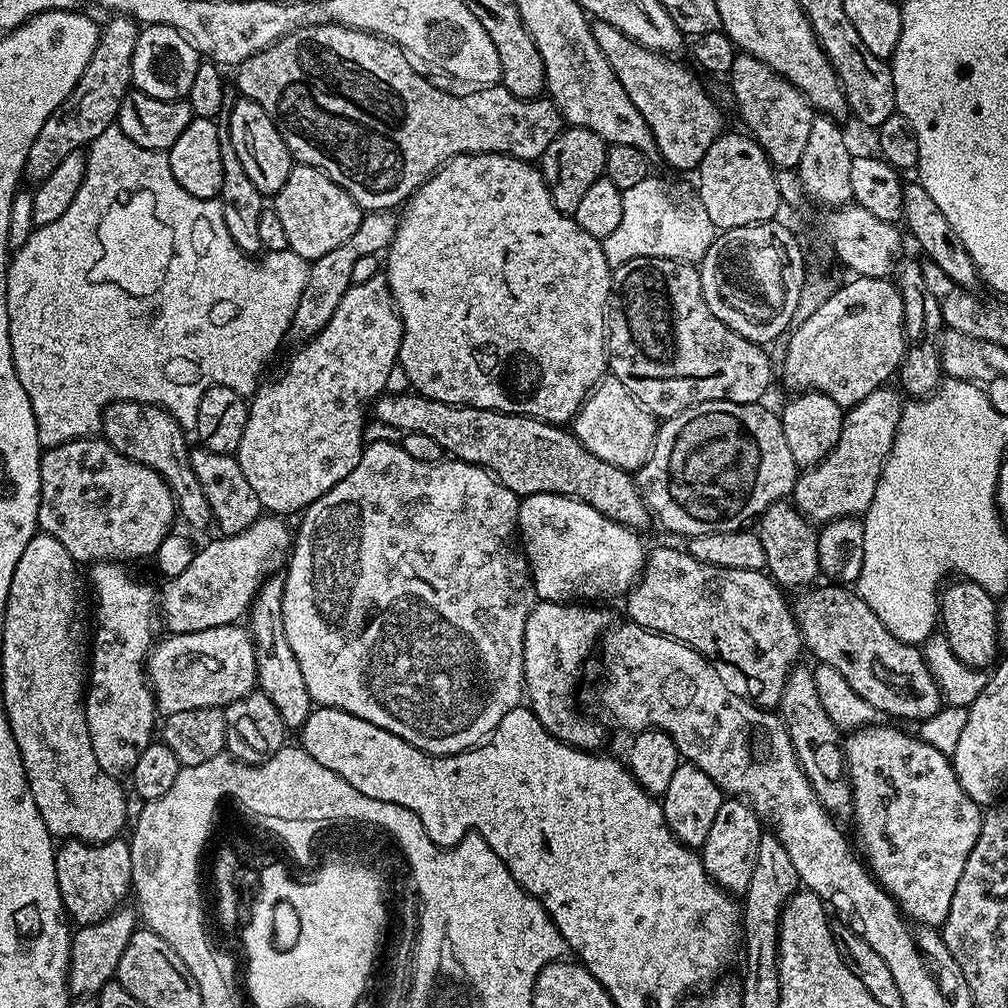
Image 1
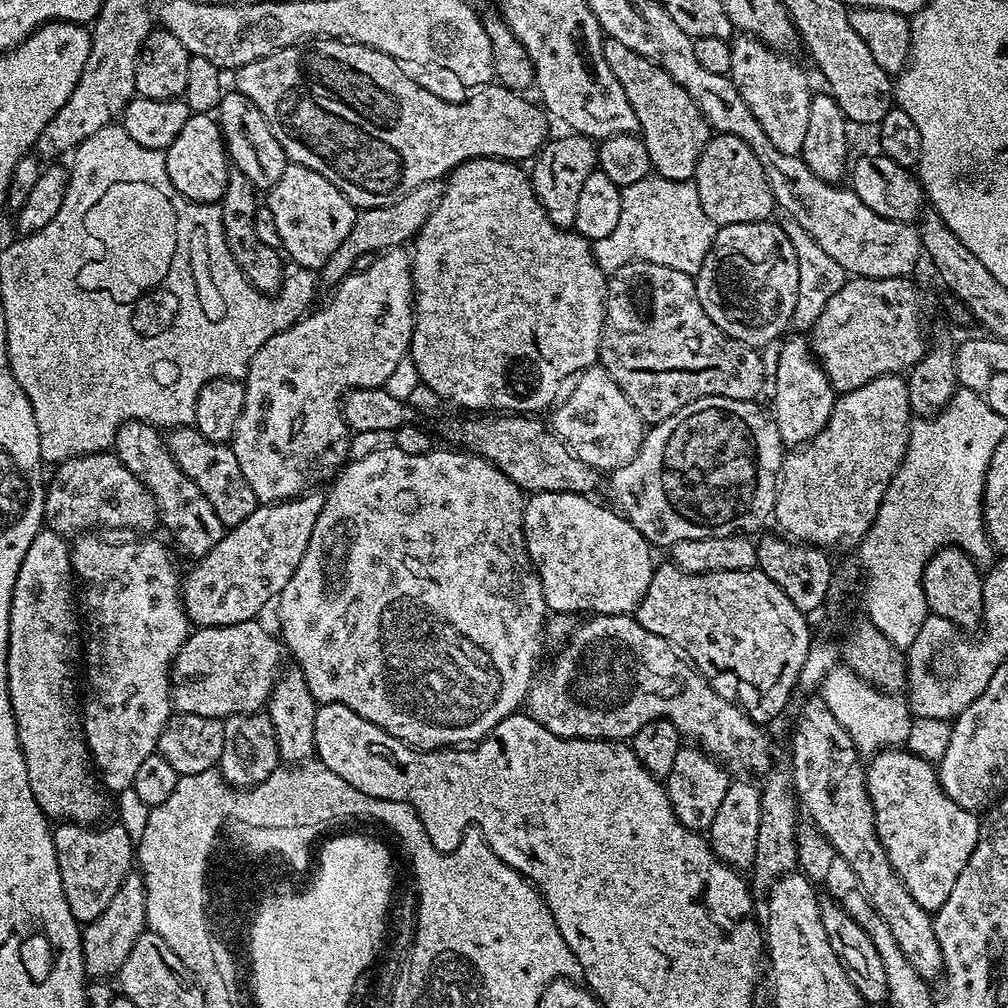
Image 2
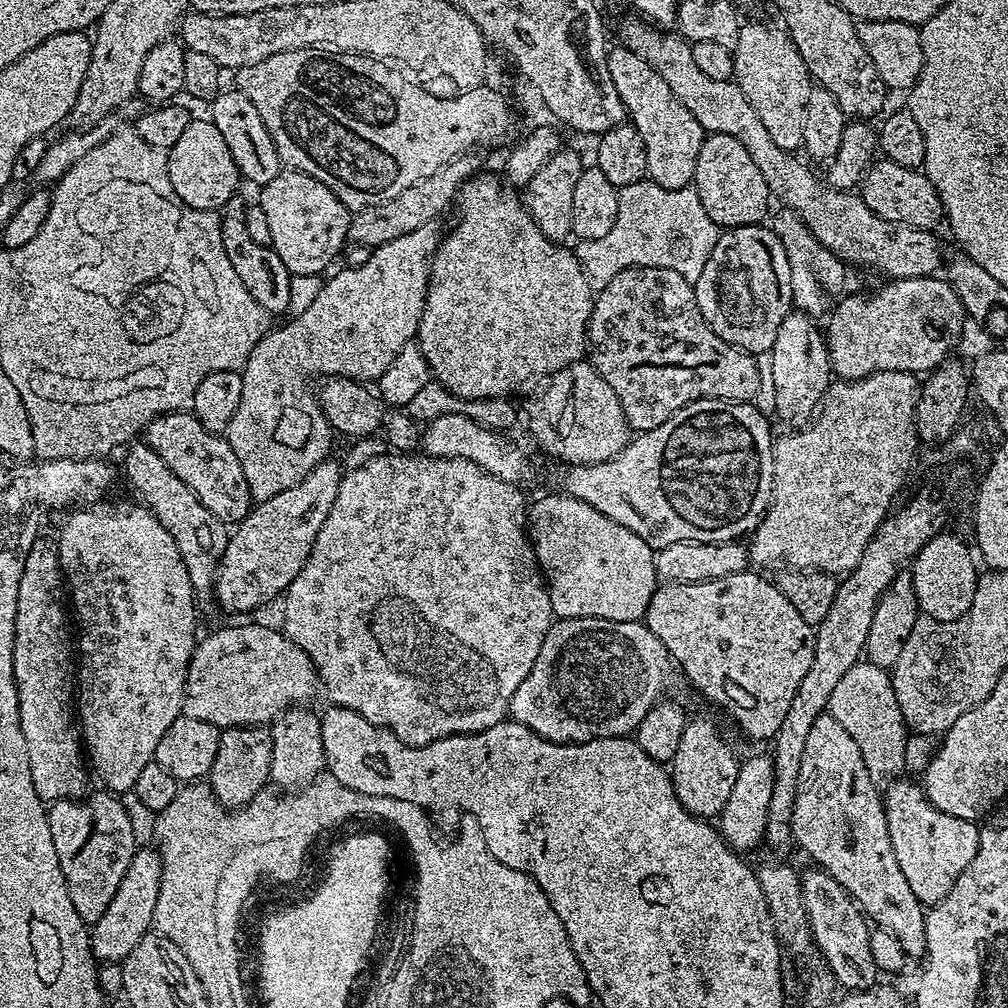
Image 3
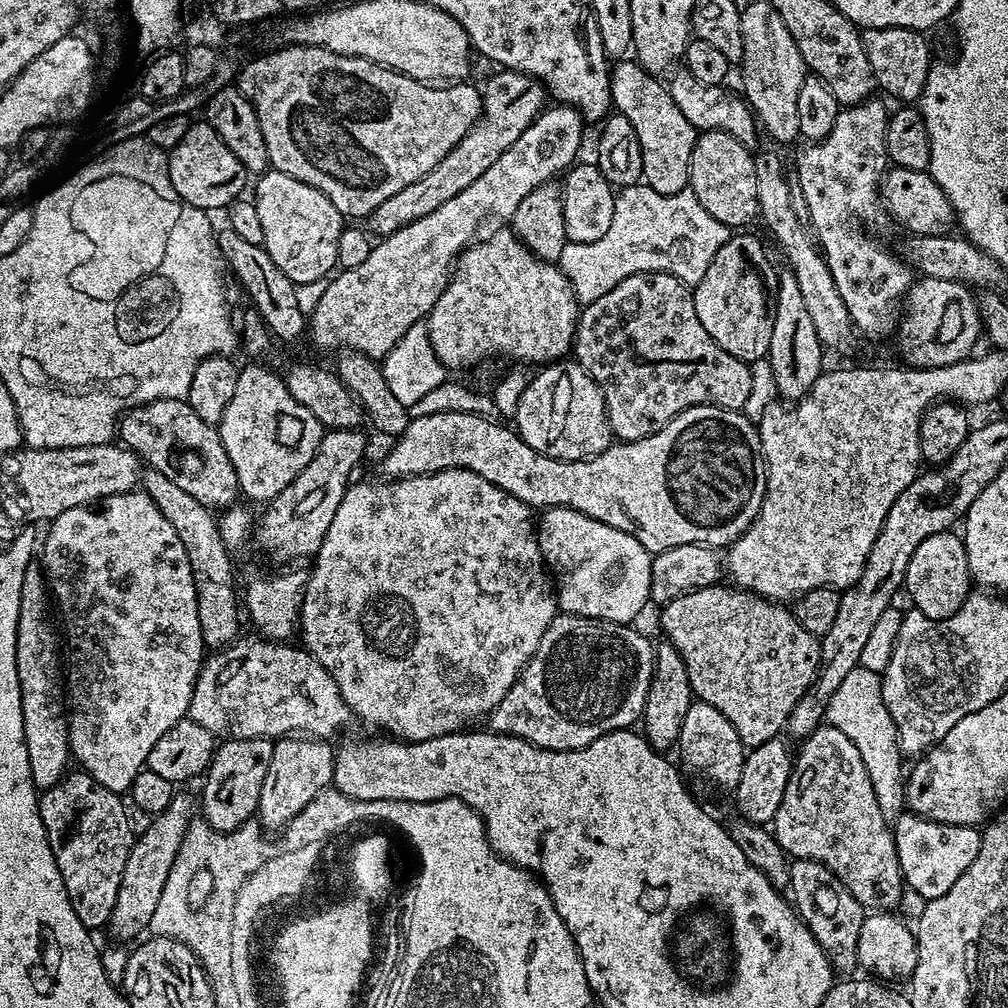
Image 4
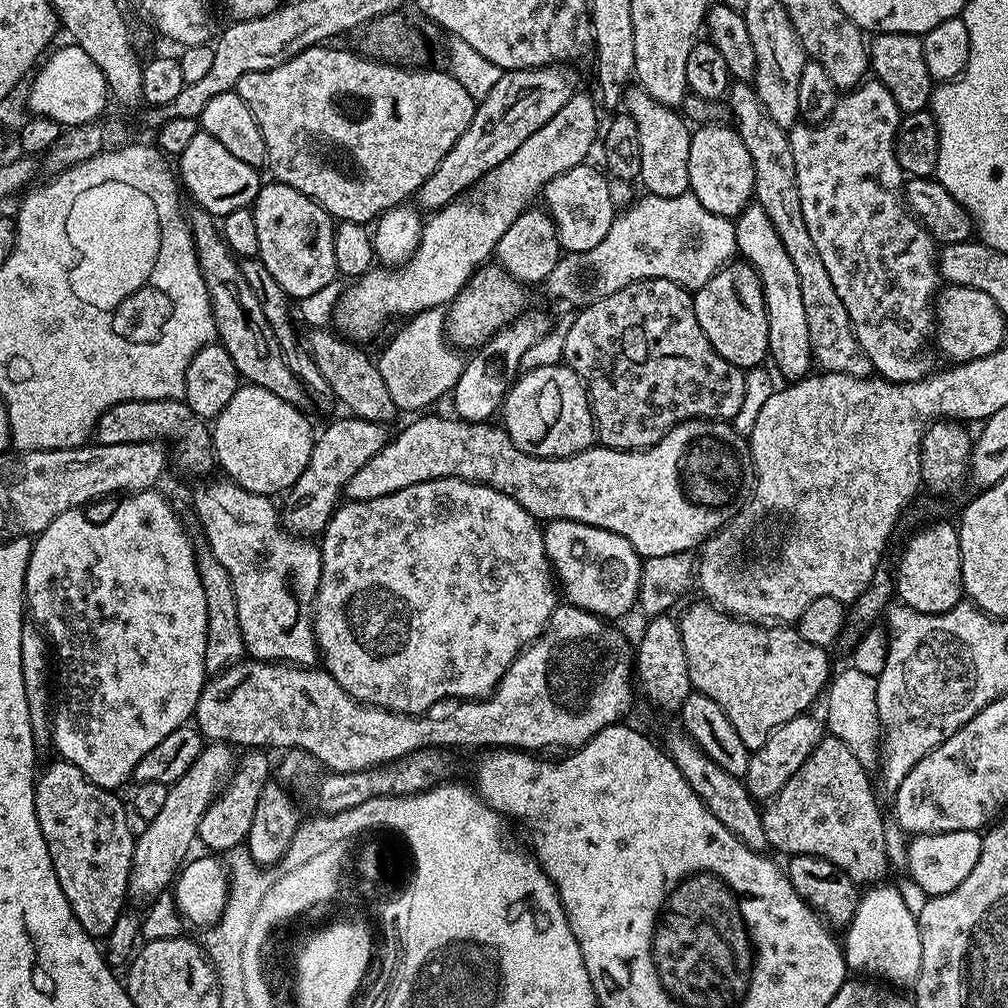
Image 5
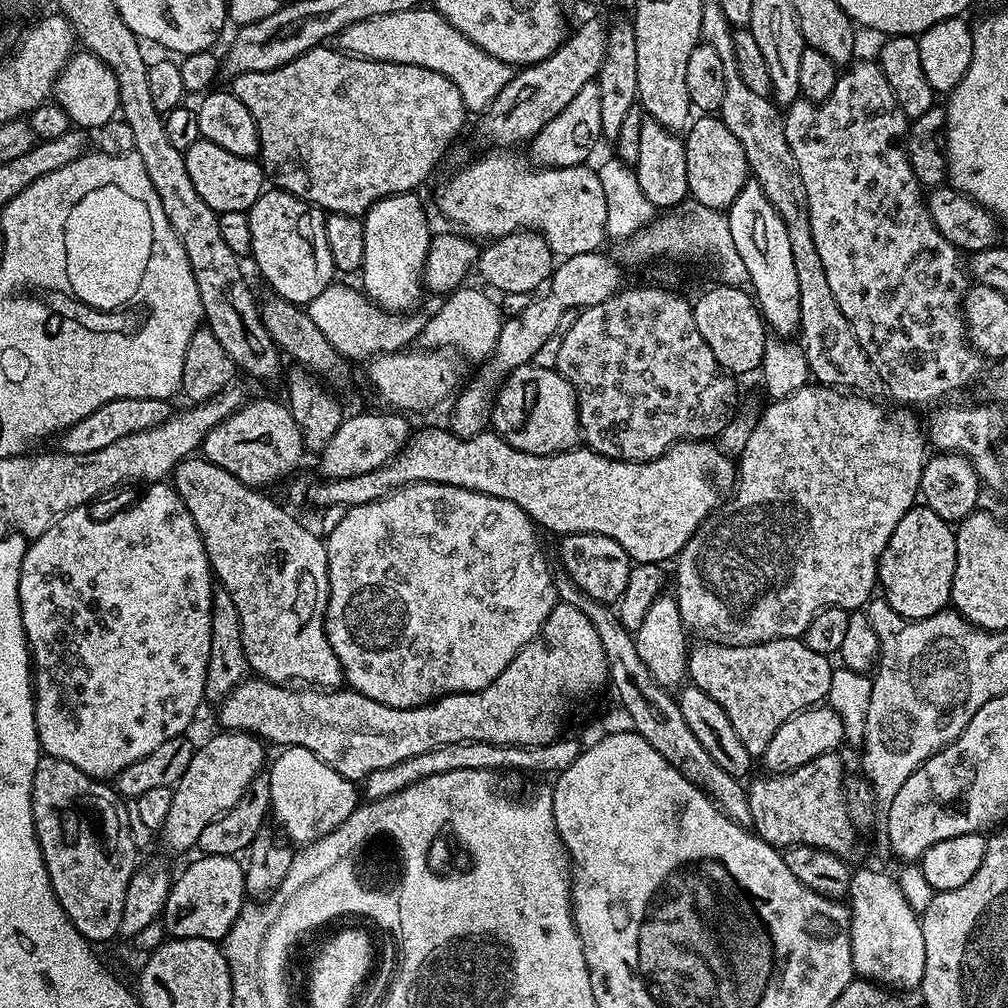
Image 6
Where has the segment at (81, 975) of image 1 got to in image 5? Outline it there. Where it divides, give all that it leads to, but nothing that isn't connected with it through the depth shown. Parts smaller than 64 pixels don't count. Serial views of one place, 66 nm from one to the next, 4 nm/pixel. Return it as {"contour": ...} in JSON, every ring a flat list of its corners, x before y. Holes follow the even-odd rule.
{"contour":[[215,742,205,743,203,750,198,754,198,758,194,758,194,766,190,766,190,770,186,770,186,774,182,774,182,778,178,778,178,782,168,785,166,802,162,805,162,810,158,810,158,815,153,820,147,821,143,825,144,829,141,832,139,829,138,835,135,837,136,845,132,851,132,865,128,879,128,895,133,901,136,899,151,902,173,887,182,865,189,859,190,853,188,851,191,850,192,843,194,845,197,843,198,822,202,822,202,814,206,814,206,810,216,799,228,777,234,771,232,752,233,749,229,745]]}

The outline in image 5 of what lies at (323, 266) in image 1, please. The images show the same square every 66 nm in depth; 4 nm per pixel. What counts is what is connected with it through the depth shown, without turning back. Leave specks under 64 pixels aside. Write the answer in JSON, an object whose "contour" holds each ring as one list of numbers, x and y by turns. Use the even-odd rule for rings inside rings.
{"contour":[[541,66,501,71,498,83,490,89,490,94,478,101,470,126,466,126,446,158,438,162,434,174,430,174,430,178,426,178,426,182,422,182,415,192,415,203,428,214,445,208,463,197,471,184,479,185,484,176,494,170,494,166,506,162,506,158,510,158,510,154,514,154,514,150,518,150,530,134,542,130,542,126,546,126,546,122,550,122,550,118,554,118,554,114,558,114,558,110,562,110,574,94,572,76,564,68,567,67]]}

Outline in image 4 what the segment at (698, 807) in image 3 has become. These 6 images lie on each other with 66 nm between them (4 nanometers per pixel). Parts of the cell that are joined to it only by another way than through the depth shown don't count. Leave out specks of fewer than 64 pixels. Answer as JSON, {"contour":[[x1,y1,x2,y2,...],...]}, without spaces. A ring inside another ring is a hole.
{"contour":[[696,700,686,710,682,718,682,730,678,741,678,752,684,755,685,769,693,768,700,776,705,776,720,788,735,789,738,778,742,778,742,762,746,755,744,743,738,738,738,730,730,726,730,718,722,714,705,700]]}

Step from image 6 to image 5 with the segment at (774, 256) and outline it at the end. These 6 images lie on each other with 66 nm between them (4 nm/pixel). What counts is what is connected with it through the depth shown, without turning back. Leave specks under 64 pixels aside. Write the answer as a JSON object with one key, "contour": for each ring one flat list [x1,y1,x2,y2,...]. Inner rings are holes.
{"contour":[[747,204,735,217,734,223,739,255,760,275,768,319,768,356,776,363,775,371,785,376,785,381,795,382,809,375,811,368,808,367,813,367,814,361,810,330,806,326,806,310,802,307,802,289,798,286,794,262,790,262,790,254,786,254,786,246,782,246,782,238,778,238,774,222,770,222,760,204]]}

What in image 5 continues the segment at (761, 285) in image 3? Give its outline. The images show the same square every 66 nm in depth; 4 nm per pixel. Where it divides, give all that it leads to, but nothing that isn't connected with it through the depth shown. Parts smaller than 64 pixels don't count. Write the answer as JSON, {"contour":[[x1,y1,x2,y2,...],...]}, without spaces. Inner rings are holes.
{"contour":[[725,264,704,286,694,292,692,305,698,326,702,326,702,334,710,338,710,346,714,346,714,350,722,354,726,362,741,370,759,368,765,363,768,356,766,302,760,275,751,264]]}

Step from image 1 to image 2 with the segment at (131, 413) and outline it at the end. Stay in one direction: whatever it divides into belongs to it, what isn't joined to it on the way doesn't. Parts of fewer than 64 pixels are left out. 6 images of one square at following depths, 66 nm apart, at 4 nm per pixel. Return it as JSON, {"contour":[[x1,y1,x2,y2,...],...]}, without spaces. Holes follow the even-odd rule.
{"contour":[[128,420,116,431,114,454,124,463,126,470,130,470,130,474,134,474,134,478,141,480,146,486,146,490,150,490,150,494,156,499,159,523,168,527,169,534,176,539,177,546,186,555,199,558,210,554,210,550,214,550,214,546,218,546,218,542,226,531,224,523,220,521,218,514,214,514,214,506,210,506,210,502,206,502,206,494,202,494,202,490,198,486,194,486,194,482,190,482,190,478,184,476,178,462,170,454,161,429,157,428,155,424,145,424,142,420]]}

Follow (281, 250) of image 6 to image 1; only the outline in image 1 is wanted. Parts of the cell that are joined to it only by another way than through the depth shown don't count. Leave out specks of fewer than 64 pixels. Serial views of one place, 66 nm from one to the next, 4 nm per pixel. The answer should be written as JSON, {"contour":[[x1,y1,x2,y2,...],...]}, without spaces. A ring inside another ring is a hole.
{"contour":[[299,162,293,163,282,190,275,192,274,200,276,200,274,211,286,229,286,242,290,251,309,262,322,258,322,254,326,254,328,251,334,250,334,246,346,242,346,238,350,238,350,234,354,234,354,230,358,230,358,222,362,215,360,205,354,202,354,198,350,198,350,194,346,190,342,190,342,186,335,184,322,170]]}

